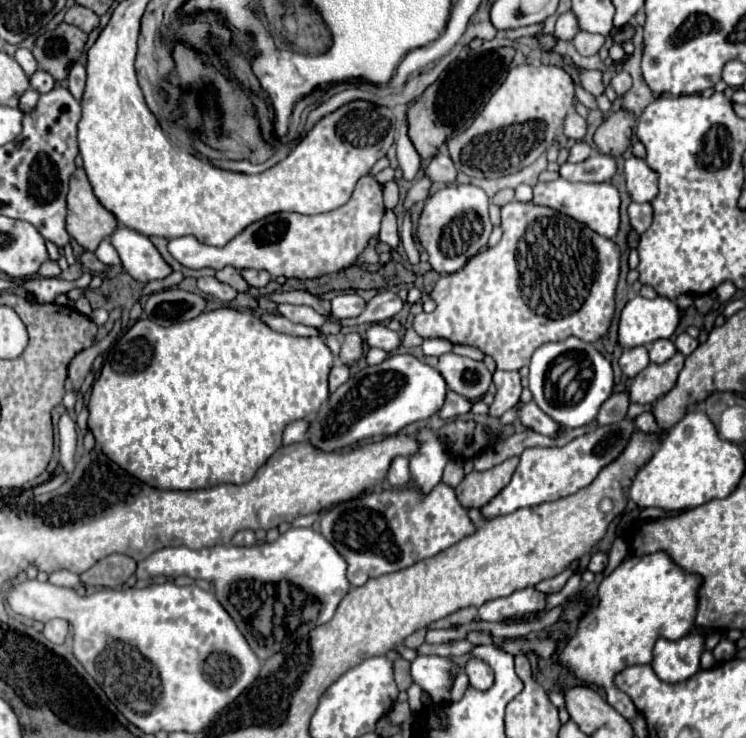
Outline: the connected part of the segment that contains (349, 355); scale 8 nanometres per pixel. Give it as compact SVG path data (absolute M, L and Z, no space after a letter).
M347 333L341 343L339 361L347 367L357 363L363 357L363 337L359 333Z

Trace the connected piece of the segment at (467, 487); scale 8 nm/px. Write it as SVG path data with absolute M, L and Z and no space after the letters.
M509 457L501 465L495 465L487 471L471 471L455 487L457 497L465 509L483 507L489 503L509 481L519 465L519 457Z

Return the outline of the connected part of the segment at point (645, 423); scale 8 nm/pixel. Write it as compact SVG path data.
M647 411L635 419L635 425L637 425L639 431L643 431L643 433L653 433L653 431L657 429L655 417L653 417L651 413L647 413Z

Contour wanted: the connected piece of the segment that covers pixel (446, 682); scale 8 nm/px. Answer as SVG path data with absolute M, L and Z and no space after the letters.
M419 655L411 665L411 677L435 703L449 703L449 691L459 667L439 655Z

